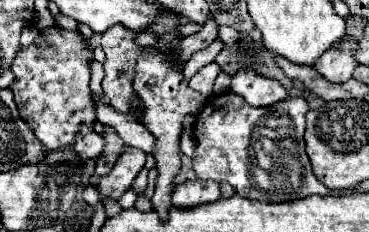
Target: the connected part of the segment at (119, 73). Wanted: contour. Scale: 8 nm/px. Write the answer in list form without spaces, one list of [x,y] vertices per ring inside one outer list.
[[[121,26],[109,28],[103,38],[101,38],[101,46],[105,52],[105,78],[103,78],[103,92],[105,96],[111,100],[111,106],[117,112],[123,114],[131,114],[131,116],[143,116],[143,104],[139,102],[141,110],[131,112],[129,102],[135,96],[133,90],[133,76],[135,76],[135,60],[139,56],[139,52],[143,52],[141,46],[137,46],[135,40],[137,32],[125,30]]]

